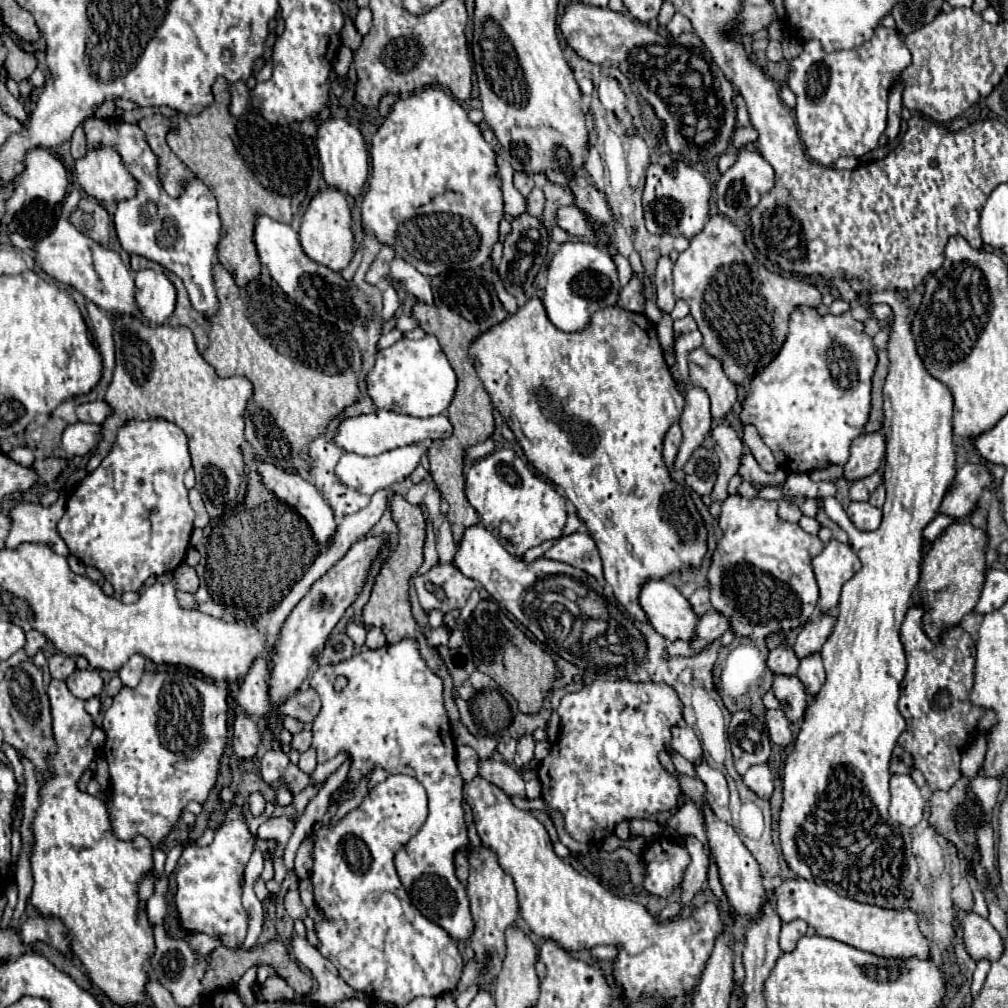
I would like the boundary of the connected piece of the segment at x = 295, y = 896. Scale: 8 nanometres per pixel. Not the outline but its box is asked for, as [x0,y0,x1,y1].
[285,889,307,919]

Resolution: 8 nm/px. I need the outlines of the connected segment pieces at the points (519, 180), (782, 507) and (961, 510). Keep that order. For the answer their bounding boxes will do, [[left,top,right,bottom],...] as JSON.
[[513,173,535,199],[779,499,801,523],[941,463,991,519]]

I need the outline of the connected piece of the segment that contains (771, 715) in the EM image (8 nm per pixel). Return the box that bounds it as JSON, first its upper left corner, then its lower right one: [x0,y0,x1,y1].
[765,709,793,747]

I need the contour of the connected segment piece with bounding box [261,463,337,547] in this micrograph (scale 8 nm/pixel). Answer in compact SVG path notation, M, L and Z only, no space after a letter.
M261 463L261 477L265 487L273 491L275 497L279 497L305 517L305 521L313 529L317 543L325 547L325 543L333 539L333 531L337 531L337 521L315 485L311 485L297 473L287 473L269 463Z

